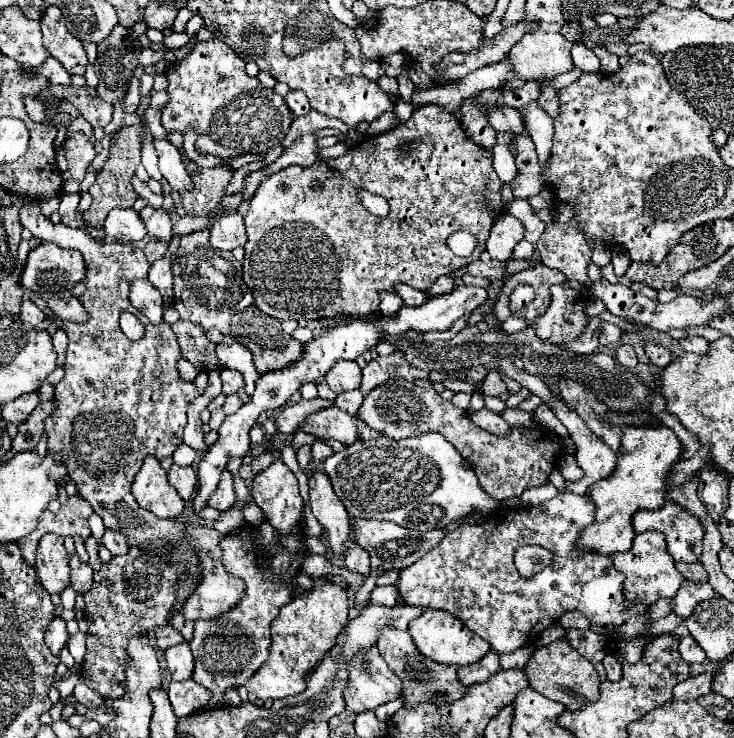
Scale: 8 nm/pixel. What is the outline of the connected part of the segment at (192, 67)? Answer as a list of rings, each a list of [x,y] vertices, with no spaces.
[[[211,38],[207,42],[197,42],[195,48],[183,58],[177,60],[167,68],[167,94],[169,102],[161,110],[161,122],[167,132],[185,132],[187,128],[197,130],[197,142],[195,150],[199,154],[213,154],[221,158],[235,158],[243,154],[263,154],[275,146],[281,144],[285,134],[289,132],[289,126],[293,122],[293,116],[283,100],[275,90],[263,88],[257,78],[249,78],[245,74],[245,60],[241,60],[223,40]]]

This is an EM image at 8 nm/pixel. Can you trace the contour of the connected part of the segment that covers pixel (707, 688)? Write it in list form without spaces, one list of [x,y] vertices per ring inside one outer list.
[[[703,672],[699,676],[693,676],[693,678],[687,678],[685,682],[679,682],[675,686],[675,700],[695,700],[697,696],[703,696],[703,694],[709,694],[711,692],[711,682],[713,682],[713,676],[715,672]]]

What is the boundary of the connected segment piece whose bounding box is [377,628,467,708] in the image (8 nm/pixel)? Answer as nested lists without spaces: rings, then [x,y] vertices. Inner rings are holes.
[[[383,628],[377,634],[377,646],[379,646],[381,656],[389,664],[391,672],[403,682],[401,698],[403,698],[405,706],[413,708],[413,706],[417,706],[423,700],[435,702],[435,704],[453,702],[453,700],[459,700],[465,694],[467,686],[463,686],[457,680],[457,668],[445,666],[445,664],[437,664],[437,662],[427,660],[425,656],[421,656],[421,652],[417,652],[417,648],[415,648],[409,632],[401,632],[397,628]]]

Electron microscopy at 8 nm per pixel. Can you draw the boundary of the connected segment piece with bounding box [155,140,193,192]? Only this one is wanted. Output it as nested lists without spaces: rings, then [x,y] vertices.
[[[155,140],[155,150],[159,154],[159,170],[169,182],[169,188],[173,192],[189,192],[193,182],[179,158],[179,150],[169,140]]]

